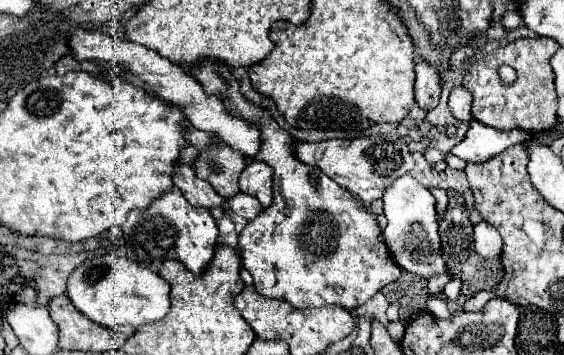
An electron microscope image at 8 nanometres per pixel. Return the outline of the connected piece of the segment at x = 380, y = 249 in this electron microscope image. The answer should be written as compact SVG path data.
M206 63L200 67L188 69L206 89L210 95L218 95L222 103L226 105L232 115L238 115L250 123L256 123L262 131L262 147L256 155L258 161L268 163L274 169L274 203L264 209L256 219L248 221L244 227L238 243L242 253L242 263L254 277L254 287L260 295L270 299L288 301L292 307L324 307L324 305L340 305L348 311L354 311L362 303L366 303L374 293L378 293L388 283L396 281L402 271L392 259L384 237L380 233L380 227L376 223L374 213L366 211L362 201L356 199L352 193L344 191L336 181L328 179L318 167L300 163L296 159L294 151L294 139L288 135L288 131L280 129L276 121L272 121L270 113L248 103L238 87L238 81L234 79L232 71L226 65L218 63Z

